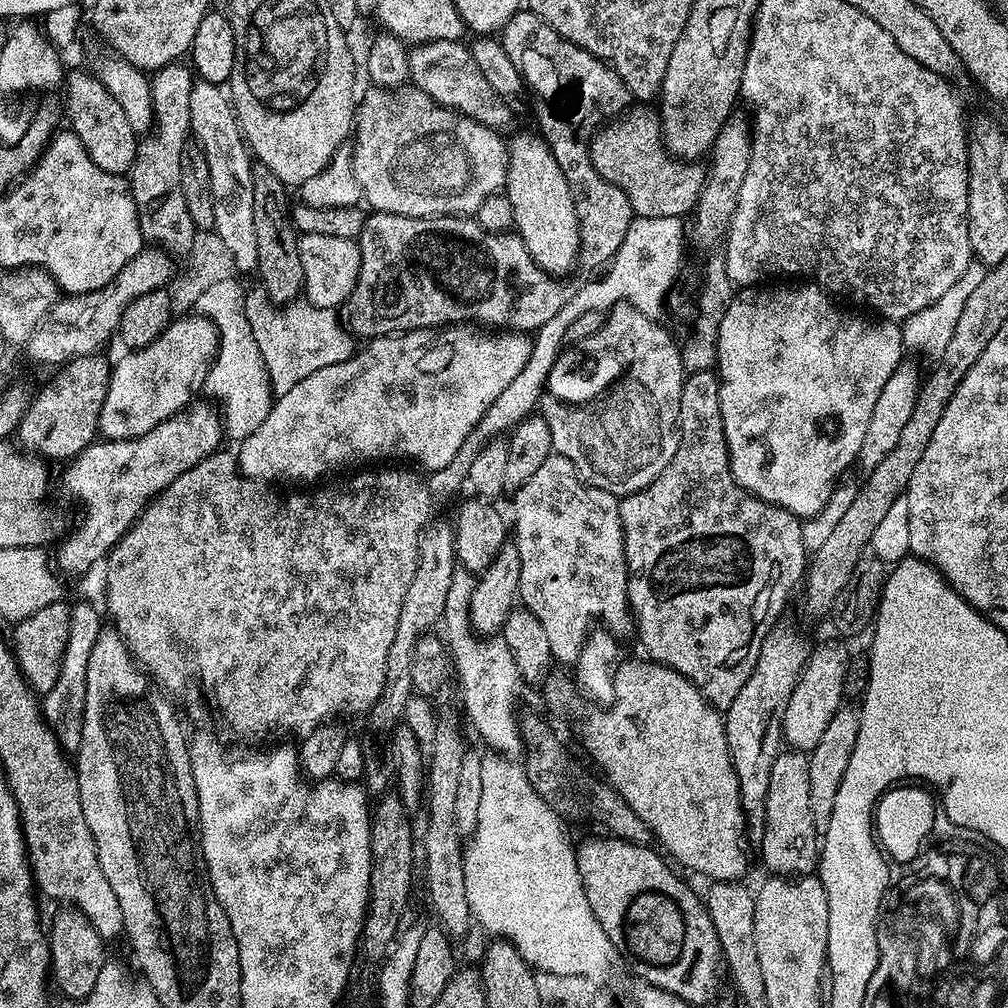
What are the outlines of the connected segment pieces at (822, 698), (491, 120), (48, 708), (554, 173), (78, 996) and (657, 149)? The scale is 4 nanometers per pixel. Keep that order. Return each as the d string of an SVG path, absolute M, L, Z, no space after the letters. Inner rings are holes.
M820 644L811 649L806 666L788 699L782 717L782 740L789 749L811 750L830 726L830 718L845 703L844 683L850 652L840 644Z
M439 40L417 44L408 52L408 76L411 83L426 93L436 104L441 104L451 112L470 118L487 128L504 130L511 122L514 110L504 101L502 94L486 82L482 70L474 62L471 47L460 40Z
M73 603L71 610L70 634L60 663L58 682L54 682L50 691L43 693L42 713L63 751L75 754L80 751L82 738L82 722L86 706L86 666L90 662L90 650L94 650L94 642L102 631L102 625L100 625L100 612L92 604Z
M520 132L512 141L510 139L507 141L506 147L508 149L506 195L514 210L512 222L515 231L522 238L526 250L530 250L534 262L542 266L542 270L546 270L549 276L567 277L567 272L575 266L576 260L578 264L580 256L580 219L575 213L574 198L570 186L567 185L566 177L562 174L558 162L555 161L552 149L539 135L531 136L528 132Z
M64 906L61 912L52 920L52 932L47 933L48 937L48 955L50 957L50 976L60 987L60 992L64 996L69 996L72 1002L84 1000L94 990L94 985L98 983L98 973L101 972L102 966L106 962L104 956L104 946L106 940L100 936L98 930L91 924L90 918L80 912L79 908Z
M658 120L652 122L607 121L604 132L603 177L607 184L620 187L634 214L690 214L695 211L696 182L693 163L678 160L664 144Z

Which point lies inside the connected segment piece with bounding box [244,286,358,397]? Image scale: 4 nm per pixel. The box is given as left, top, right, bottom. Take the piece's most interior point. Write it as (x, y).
(297, 338)

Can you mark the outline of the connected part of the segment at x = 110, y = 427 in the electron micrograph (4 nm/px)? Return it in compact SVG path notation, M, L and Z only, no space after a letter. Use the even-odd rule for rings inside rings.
M189 314L181 320L180 317L173 319L168 329L154 342L150 342L150 346L125 351L125 356L112 368L112 377L106 390L106 402L102 402L99 435L109 440L133 440L154 430L158 422L166 422L166 418L187 408L197 399L198 393L204 387L204 379L216 361L218 345L220 339L214 322L210 322L205 316Z

